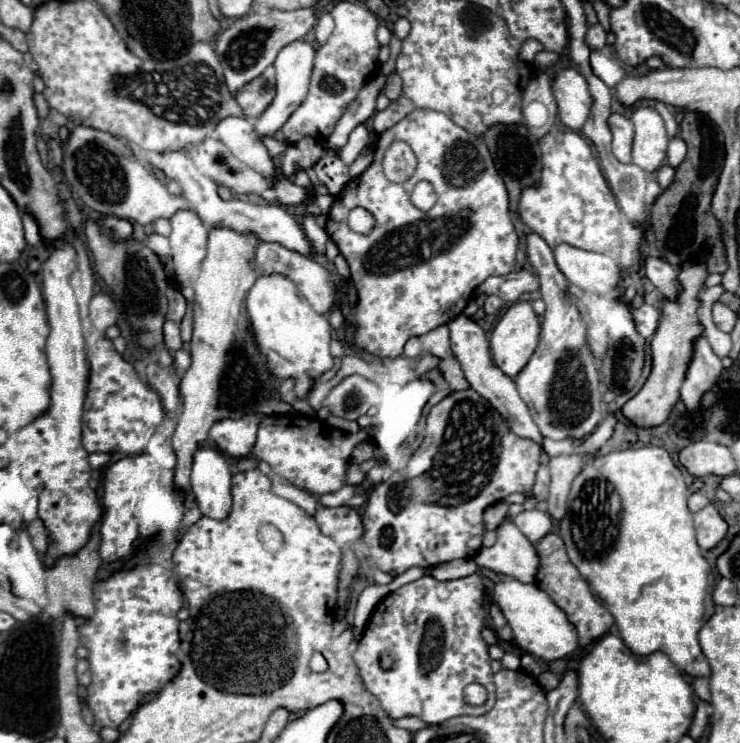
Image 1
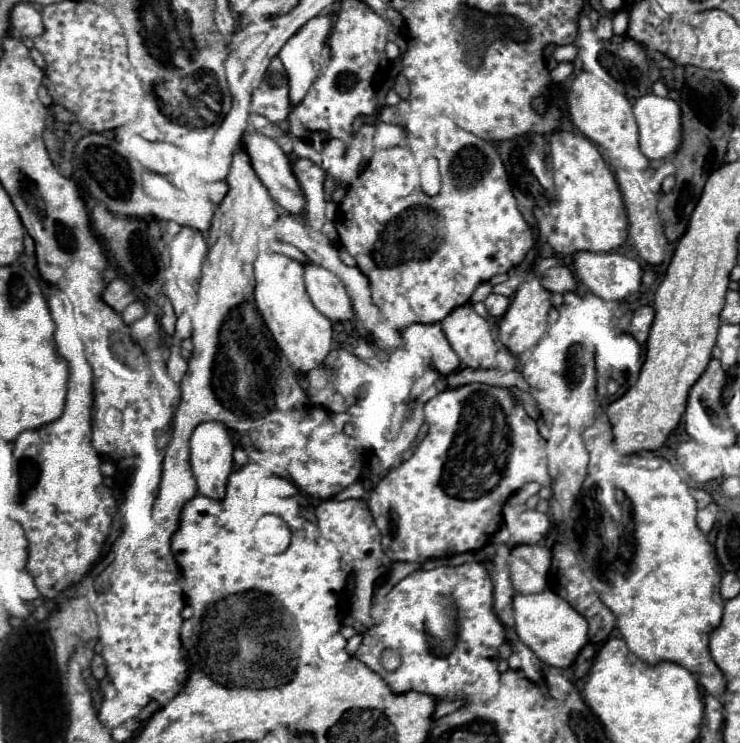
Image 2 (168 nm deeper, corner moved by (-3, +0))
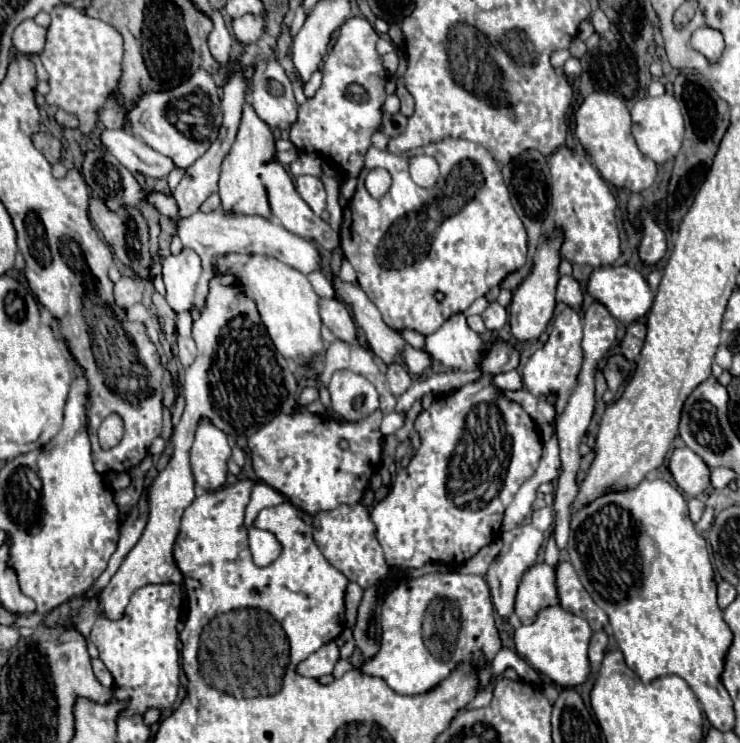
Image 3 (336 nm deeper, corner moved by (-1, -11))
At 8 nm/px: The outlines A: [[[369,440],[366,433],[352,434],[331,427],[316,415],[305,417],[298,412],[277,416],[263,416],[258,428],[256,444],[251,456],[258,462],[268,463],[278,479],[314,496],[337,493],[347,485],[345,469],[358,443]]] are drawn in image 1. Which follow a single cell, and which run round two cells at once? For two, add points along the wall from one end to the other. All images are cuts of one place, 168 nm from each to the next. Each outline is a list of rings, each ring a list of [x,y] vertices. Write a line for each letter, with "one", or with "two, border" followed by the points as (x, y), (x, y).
A: one

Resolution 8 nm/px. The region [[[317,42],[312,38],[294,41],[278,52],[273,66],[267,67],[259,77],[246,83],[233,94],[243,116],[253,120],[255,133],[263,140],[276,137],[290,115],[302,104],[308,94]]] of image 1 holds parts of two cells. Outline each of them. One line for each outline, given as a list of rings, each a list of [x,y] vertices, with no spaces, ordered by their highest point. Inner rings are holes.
[[[312,38],[294,41],[278,52],[273,67],[275,68],[275,96],[270,105],[266,106],[259,117],[253,120],[255,133],[263,140],[266,137],[276,137],[290,115],[302,104],[308,94],[310,78],[313,69],[317,42]]]
[[[273,66],[267,67],[259,77],[247,82],[233,96],[241,107],[243,116],[255,120],[274,100],[275,68]]]

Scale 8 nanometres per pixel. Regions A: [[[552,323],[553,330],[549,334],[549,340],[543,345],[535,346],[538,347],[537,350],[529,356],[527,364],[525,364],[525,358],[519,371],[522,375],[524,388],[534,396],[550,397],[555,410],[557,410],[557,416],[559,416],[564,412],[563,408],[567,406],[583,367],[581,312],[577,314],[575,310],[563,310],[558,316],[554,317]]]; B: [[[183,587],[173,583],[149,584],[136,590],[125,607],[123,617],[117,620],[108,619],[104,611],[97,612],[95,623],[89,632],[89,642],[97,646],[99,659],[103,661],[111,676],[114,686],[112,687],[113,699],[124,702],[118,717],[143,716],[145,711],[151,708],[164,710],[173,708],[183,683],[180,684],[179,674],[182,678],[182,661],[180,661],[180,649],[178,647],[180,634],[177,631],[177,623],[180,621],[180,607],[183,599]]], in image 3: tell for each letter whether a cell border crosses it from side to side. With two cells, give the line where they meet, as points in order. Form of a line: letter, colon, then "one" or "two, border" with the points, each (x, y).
A: one
B: one

